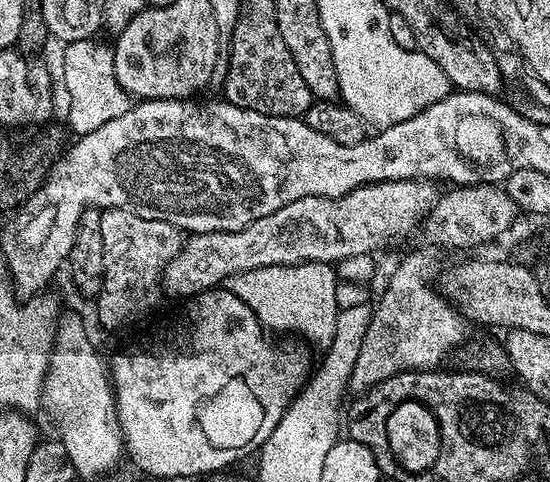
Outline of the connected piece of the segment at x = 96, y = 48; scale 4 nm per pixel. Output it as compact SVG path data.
M95 38L87 41L73 41L62 49L64 52L61 74L69 100L67 124L79 136L93 132L100 125L123 116L124 112L132 109L133 106L131 96L118 84L114 74L112 47L97 41L98 39Z

